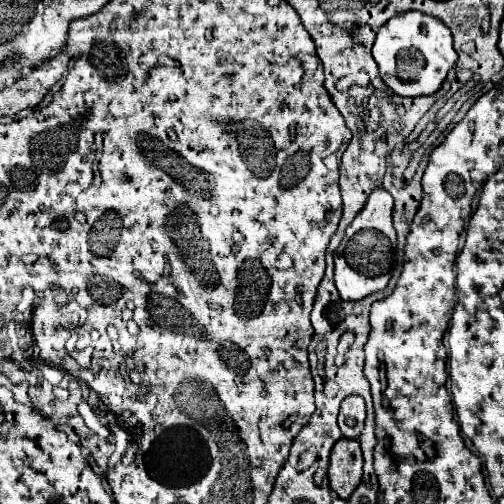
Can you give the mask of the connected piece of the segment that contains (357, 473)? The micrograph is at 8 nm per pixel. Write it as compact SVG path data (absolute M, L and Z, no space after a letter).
M342 438L334 444L328 468L330 488L342 498L348 500L356 490L362 478L362 452L356 440Z

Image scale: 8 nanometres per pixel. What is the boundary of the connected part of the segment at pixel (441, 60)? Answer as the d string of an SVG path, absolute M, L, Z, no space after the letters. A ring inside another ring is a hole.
M406 12L394 16L384 24L376 36L372 56L378 64L380 78L398 96L416 98L430 96L440 90L446 74L456 64L456 52L452 48L452 32L434 16L422 12Z

